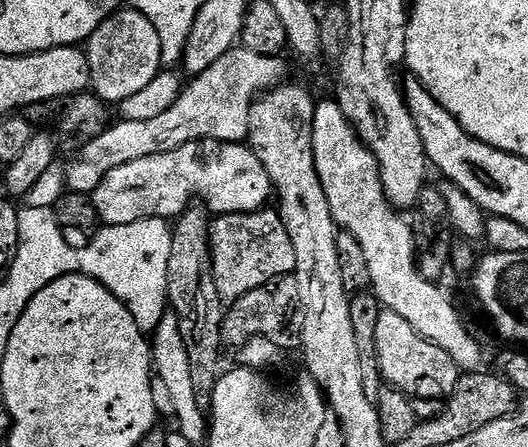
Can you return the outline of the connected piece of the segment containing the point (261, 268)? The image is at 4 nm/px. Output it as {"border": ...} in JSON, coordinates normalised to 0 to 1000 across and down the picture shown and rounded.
{"border":[[[504,461],[491,474],[455,474],[411,483],[396,506],[396,557],[403,579],[403,620],[407,649],[415,649],[420,682],[445,678],[460,658],[475,658],[491,640],[513,631],[530,617],[551,617],[561,611],[559,550],[551,550],[551,523],[544,523],[544,506],[532,494],[530,472]]]}

